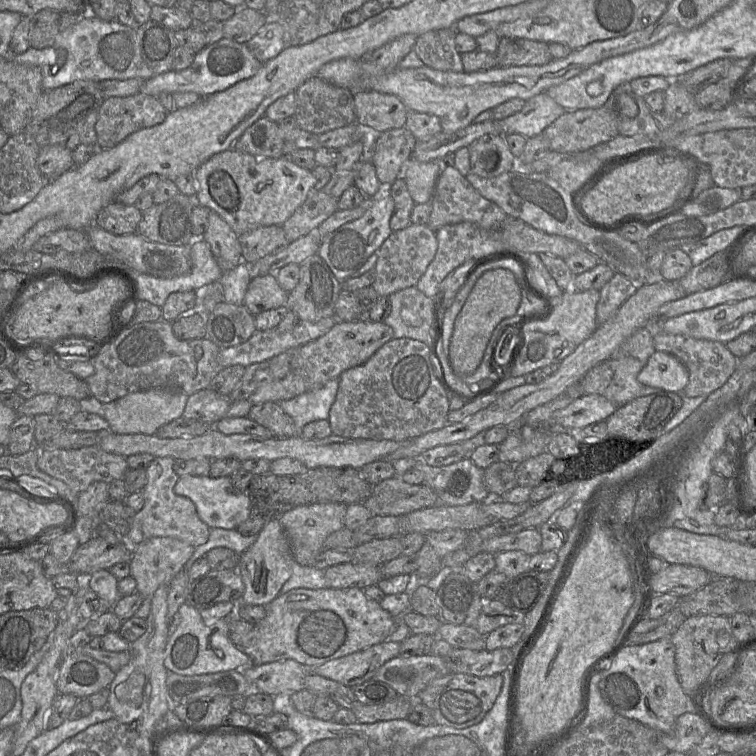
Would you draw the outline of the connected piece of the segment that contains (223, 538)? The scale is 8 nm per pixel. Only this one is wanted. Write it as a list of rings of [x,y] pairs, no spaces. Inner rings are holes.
[[[211,528],[208,541],[205,544],[195,547],[192,556],[186,562],[186,572],[188,573],[197,559],[205,556],[213,548],[225,547],[241,555],[253,545],[256,539],[257,535],[243,536],[237,529]]]

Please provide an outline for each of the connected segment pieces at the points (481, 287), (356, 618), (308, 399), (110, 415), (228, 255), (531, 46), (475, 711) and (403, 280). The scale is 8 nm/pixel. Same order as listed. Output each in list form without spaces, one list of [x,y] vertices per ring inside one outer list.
[[[490,270],[477,280],[455,320],[450,341],[449,361],[457,376],[468,377],[476,371],[494,329],[502,320],[516,315],[520,302],[521,287],[510,270]]]
[[[359,587],[345,589],[296,588],[279,594],[265,606],[265,609],[265,617],[253,625],[251,640],[243,650],[250,657],[251,664],[254,666],[291,659],[308,668],[315,668],[328,661],[382,643],[397,629],[394,617],[384,610],[379,602],[368,598],[363,589]]]
[[[334,378],[317,390],[305,391],[292,399],[279,401],[282,410],[293,419],[298,434],[308,423],[329,419],[338,387],[339,378]]]
[[[148,389],[132,392],[115,401],[104,403],[104,418],[115,434],[155,434],[157,429],[182,416],[188,395],[174,389]]]
[[[214,211],[209,212],[208,227],[202,238],[209,245],[223,274],[231,271],[243,261],[238,235]]]
[[[500,37],[496,50],[498,67],[541,66],[553,60],[547,43]]]
[[[448,673],[432,680],[427,687],[417,695],[431,711],[435,723],[456,729],[469,728],[480,723],[493,707],[503,685],[503,675],[476,677],[463,673]]]
[[[410,223],[404,229],[392,232],[377,250],[376,277],[371,286],[380,297],[388,297],[394,292],[414,287],[434,259],[436,251],[435,232],[427,225]]]

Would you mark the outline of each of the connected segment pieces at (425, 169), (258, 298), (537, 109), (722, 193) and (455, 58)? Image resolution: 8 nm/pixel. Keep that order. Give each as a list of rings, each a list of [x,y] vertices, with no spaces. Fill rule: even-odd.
[[[410,157],[406,162],[400,177],[405,180],[415,204],[431,202],[441,170],[440,160],[420,162]]]
[[[275,274],[252,278],[245,293],[243,305],[254,316],[286,305],[289,293],[278,283]]]
[[[546,92],[527,100],[524,107],[517,113],[496,121],[498,134],[520,134],[531,138],[543,133],[566,110]]]
[[[714,185],[684,204],[679,212],[688,216],[702,216],[726,209],[741,200],[739,191]]]
[[[436,29],[418,36],[414,51],[427,67],[441,71],[464,72],[461,55],[455,48],[453,29]]]

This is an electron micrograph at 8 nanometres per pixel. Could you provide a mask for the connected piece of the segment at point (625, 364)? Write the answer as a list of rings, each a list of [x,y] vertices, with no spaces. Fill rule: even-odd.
[[[646,327],[625,339],[606,359],[612,376],[603,396],[616,407],[639,397],[642,385],[637,376],[655,351],[651,330]]]

